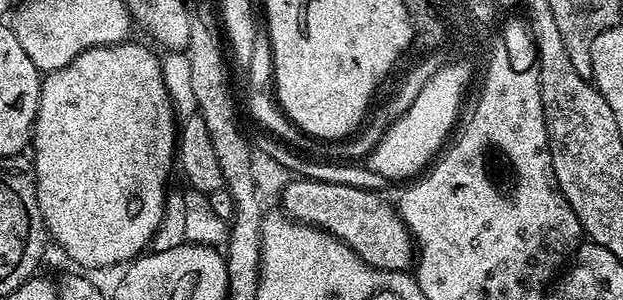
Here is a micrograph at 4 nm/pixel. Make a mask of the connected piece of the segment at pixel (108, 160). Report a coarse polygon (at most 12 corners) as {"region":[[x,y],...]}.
{"region":[[159,56],[43,78],[34,188],[82,267],[151,246],[176,163]]}

